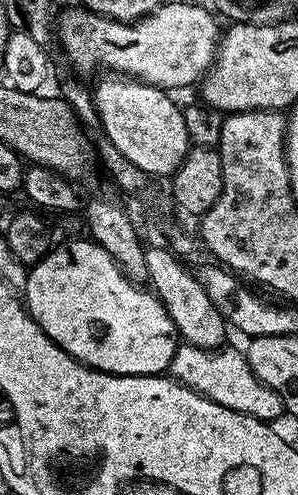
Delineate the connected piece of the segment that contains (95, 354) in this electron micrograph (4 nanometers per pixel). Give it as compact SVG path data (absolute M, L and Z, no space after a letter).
M83 238L83 240L70 240L67 244L60 245L59 248L58 245L51 247L50 253L27 272L30 273L26 276L26 296L24 295L26 311L40 326L40 330L44 330L44 334L48 334L48 338L52 338L52 342L56 342L56 346L60 346L60 350L64 350L69 356L76 358L82 364L87 364L90 368L101 372L111 372L114 376L161 376L169 369L172 358L178 349L180 337L178 328L172 322L168 310L164 310L164 306L158 301L153 291L141 292L138 289L141 287L122 273L120 266L108 254L108 250L104 250L96 241Z

